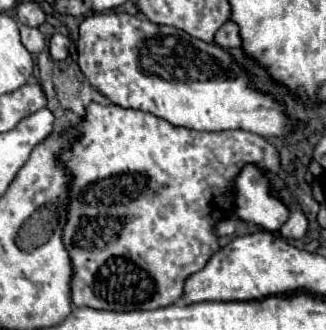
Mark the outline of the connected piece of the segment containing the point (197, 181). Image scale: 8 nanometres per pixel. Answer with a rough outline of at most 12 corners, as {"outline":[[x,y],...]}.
{"outline":[[90,103],[60,153],[76,307],[182,297],[256,163],[256,133],[200,133]]}

